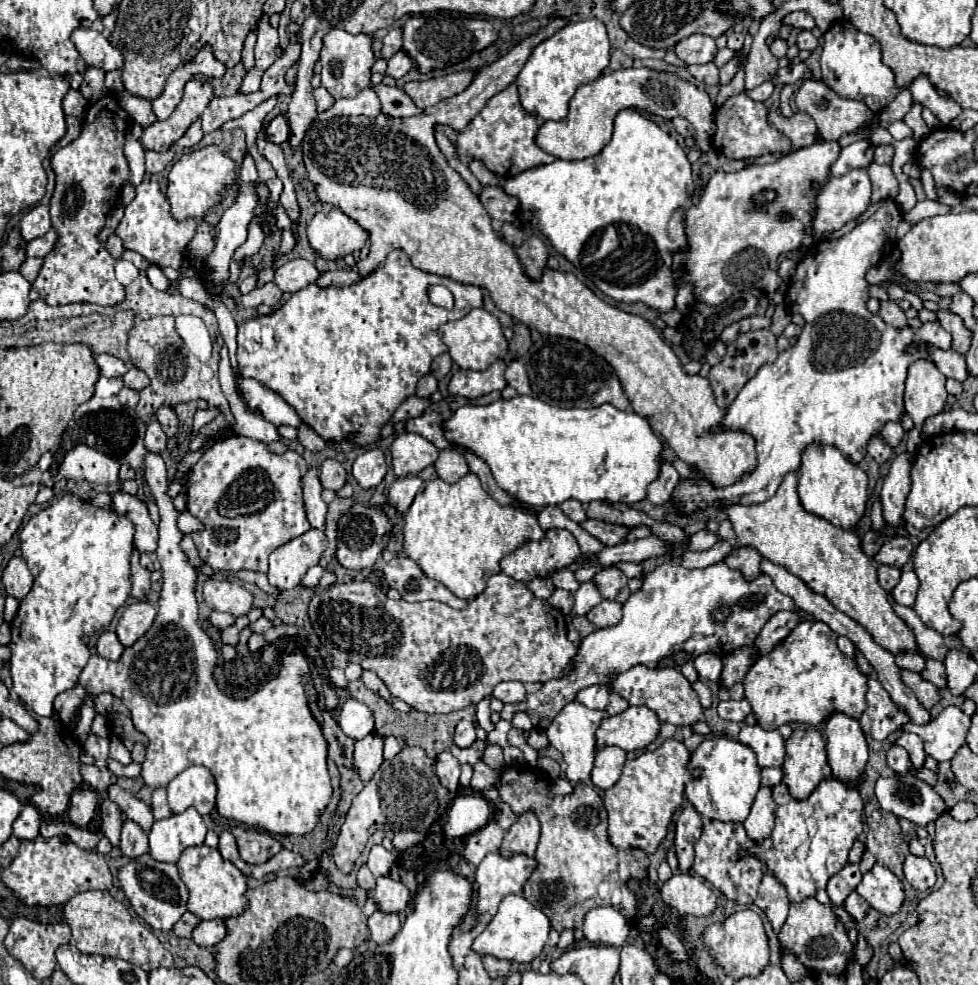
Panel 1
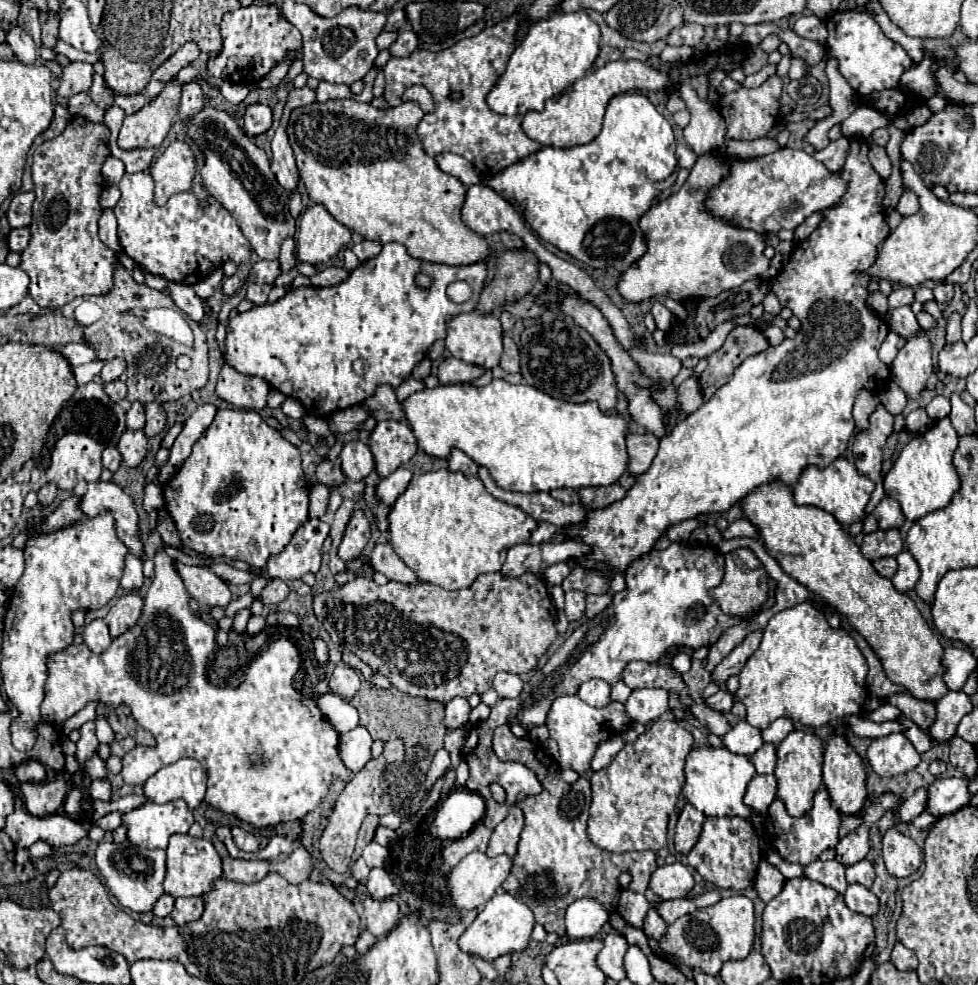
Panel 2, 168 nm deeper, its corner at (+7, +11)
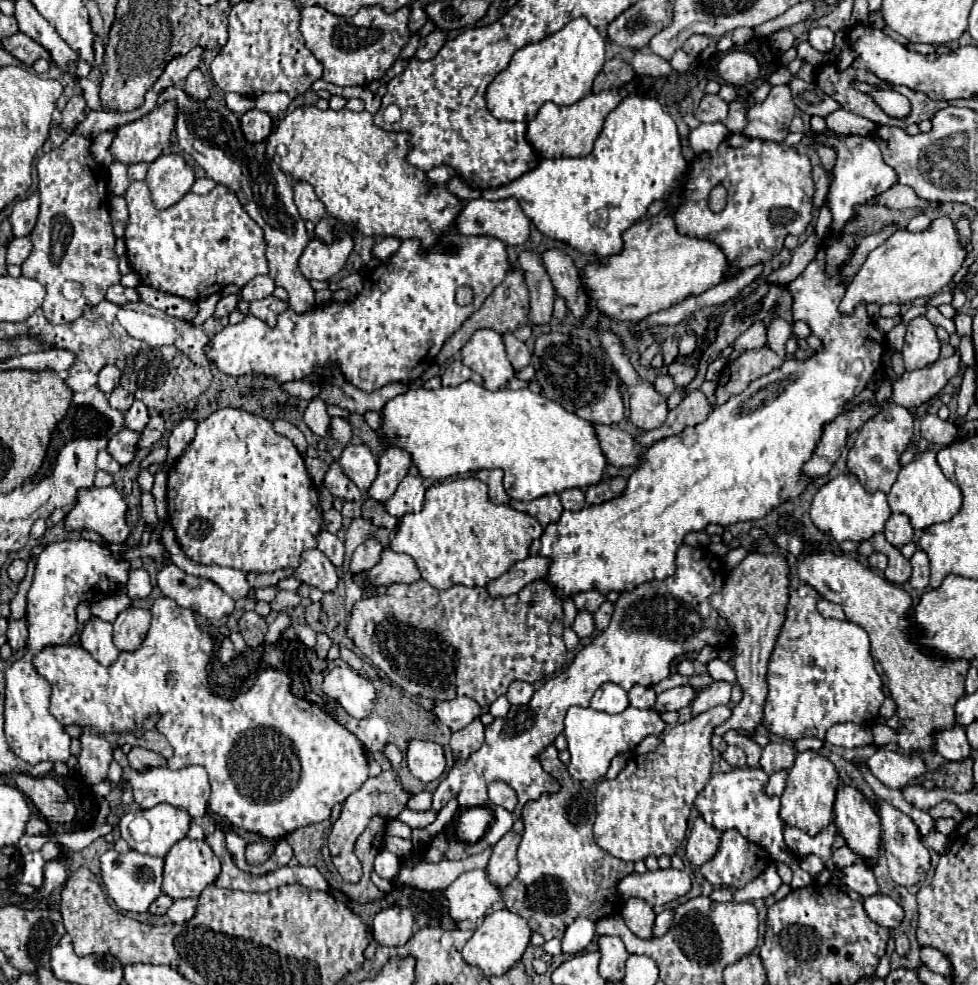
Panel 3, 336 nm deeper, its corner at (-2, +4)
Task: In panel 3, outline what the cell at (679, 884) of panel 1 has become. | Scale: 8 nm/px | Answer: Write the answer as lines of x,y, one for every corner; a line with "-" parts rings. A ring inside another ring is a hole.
670,867
670,869
646,871
642,875
630,873
618,883
616,889
622,899
638,897
650,905
666,905
686,895
692,889
692,881
686,871

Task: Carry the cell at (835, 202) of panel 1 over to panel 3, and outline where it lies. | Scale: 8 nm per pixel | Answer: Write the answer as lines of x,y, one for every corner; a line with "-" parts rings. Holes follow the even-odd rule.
728,135
720,143
718,151
708,155
696,155
690,163
682,197
686,203
676,211
676,227
684,235
696,235
700,239
716,241
732,263
732,273
756,263
770,261
776,253
782,251
786,235
802,235
812,221
812,195
814,195
812,165
806,155
800,155
796,149
784,143
764,143
760,139
748,139
744,135
-
716,185
724,185
728,191
728,203
722,213
712,213
708,207
708,195

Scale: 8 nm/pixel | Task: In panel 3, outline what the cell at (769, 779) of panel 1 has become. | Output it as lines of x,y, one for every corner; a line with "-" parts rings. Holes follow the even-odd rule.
774,741
764,747
760,757
760,767
764,769
766,775
772,775
782,769
788,771
792,767
794,757
796,757
796,749
792,745
788,745
786,741

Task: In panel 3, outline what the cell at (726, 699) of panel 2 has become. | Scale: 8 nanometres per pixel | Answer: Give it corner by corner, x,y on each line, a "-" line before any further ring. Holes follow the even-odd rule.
716,705
688,723
674,725
664,731
658,747
646,755
632,757
624,771
616,779
602,779
596,789
596,821
594,821
594,839
600,849
622,859
622,861
640,861
648,855
674,855
686,835
686,821
694,803
694,797
706,787
712,767
712,747
710,737
712,729
726,719
730,719
732,709
728,705

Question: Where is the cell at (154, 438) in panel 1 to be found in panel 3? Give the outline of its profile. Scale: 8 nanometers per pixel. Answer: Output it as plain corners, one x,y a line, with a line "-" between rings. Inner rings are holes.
134,401
134,405
126,413
126,427
140,433
146,425
148,425
148,409
144,407
144,403

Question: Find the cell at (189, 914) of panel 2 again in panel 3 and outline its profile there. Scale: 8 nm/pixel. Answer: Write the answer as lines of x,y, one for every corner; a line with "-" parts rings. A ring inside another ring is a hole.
176,899
168,909
168,917
174,923
186,923
196,915
196,899

